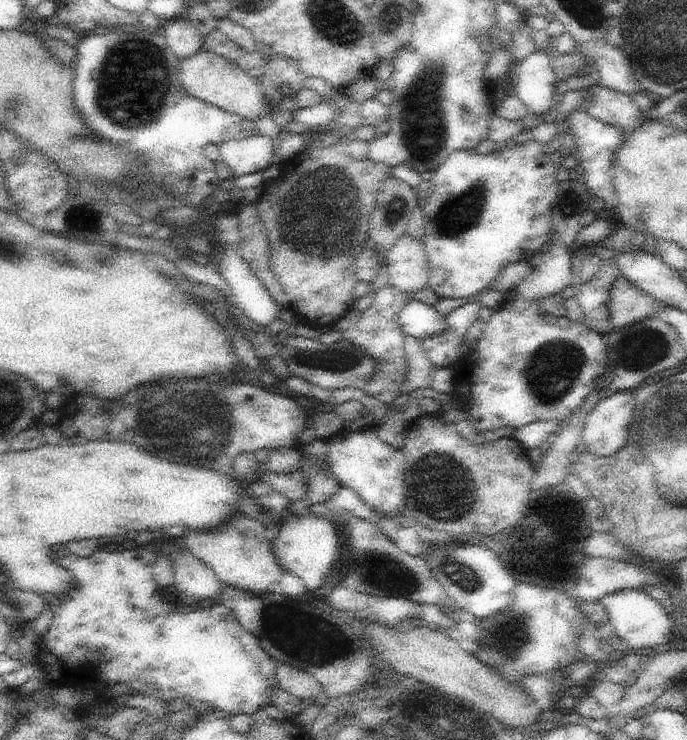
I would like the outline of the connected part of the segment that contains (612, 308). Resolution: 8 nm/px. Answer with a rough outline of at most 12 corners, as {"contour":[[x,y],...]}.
{"contour":[[625,276],[609,290],[611,328],[657,314],[653,296]]}

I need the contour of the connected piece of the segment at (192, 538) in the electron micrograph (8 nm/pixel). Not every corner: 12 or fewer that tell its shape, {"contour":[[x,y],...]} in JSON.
{"contour":[[237,514],[183,546],[223,586],[275,592],[283,568],[263,522]]}

